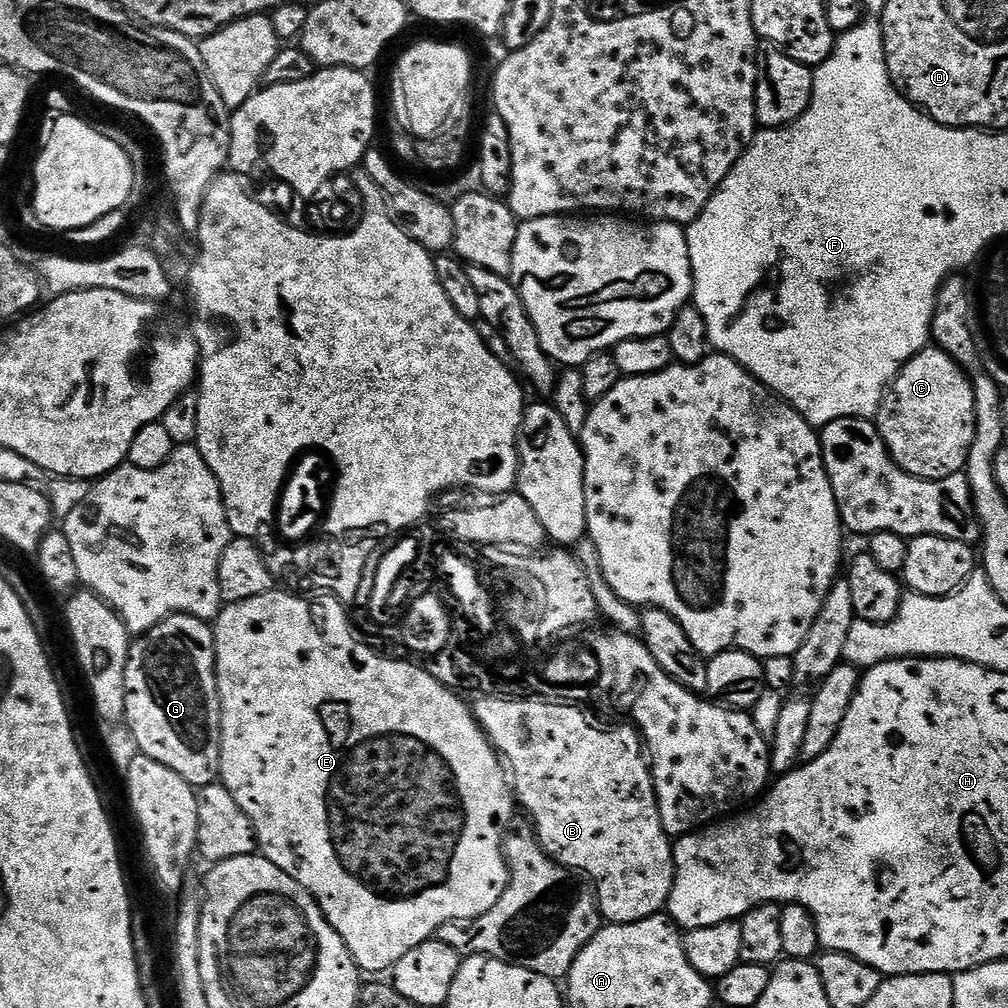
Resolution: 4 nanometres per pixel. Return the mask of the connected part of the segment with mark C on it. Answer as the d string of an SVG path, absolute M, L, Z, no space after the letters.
M923 348L896 375L874 423L901 470L923 480L941 480L964 472L976 433L976 392L960 364L941 348Z

